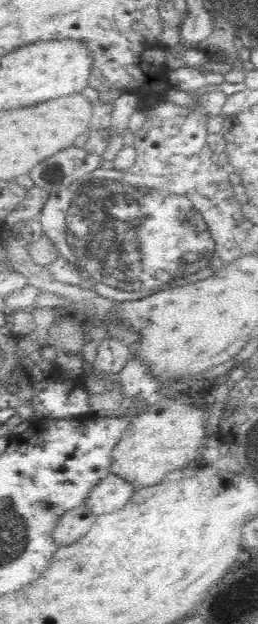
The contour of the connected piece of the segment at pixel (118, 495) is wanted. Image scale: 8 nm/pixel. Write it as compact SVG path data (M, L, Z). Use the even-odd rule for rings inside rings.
M110 473L89 492L85 504L96 516L113 513L125 507L131 495L133 495L133 485L118 475Z

